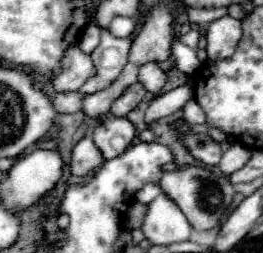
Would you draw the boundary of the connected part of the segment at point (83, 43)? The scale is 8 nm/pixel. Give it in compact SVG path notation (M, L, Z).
M88 25L86 31L84 31L84 35L82 35L82 39L80 39L80 43L78 43L78 47L84 53L90 55L98 47L98 43L100 43L100 29L96 25Z

